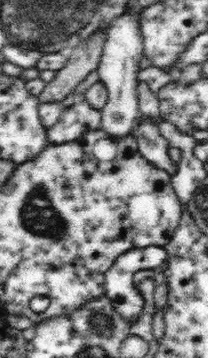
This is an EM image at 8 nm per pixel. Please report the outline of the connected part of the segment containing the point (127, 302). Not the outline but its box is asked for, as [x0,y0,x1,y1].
[105,247,168,321]

